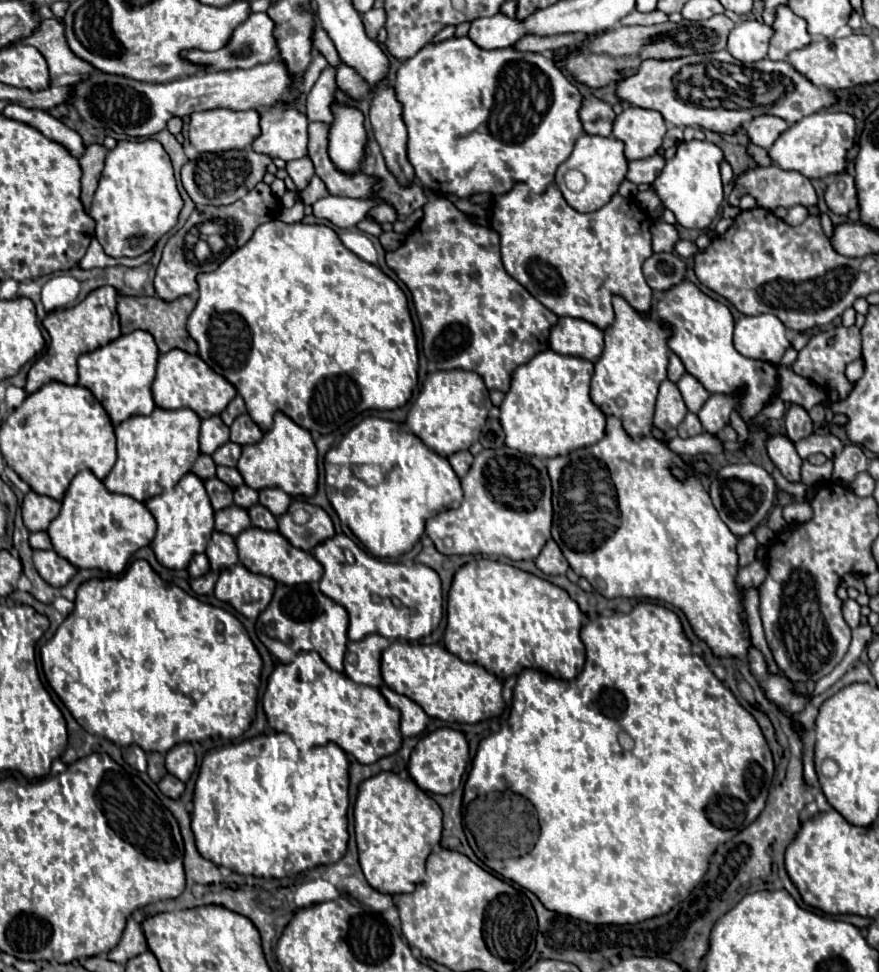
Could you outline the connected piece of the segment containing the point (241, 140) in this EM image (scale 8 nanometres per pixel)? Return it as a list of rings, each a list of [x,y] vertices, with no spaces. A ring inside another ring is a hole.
[[[210,109],[190,115],[190,143],[206,151],[228,151],[244,149],[260,133],[258,111],[232,111],[232,109]]]

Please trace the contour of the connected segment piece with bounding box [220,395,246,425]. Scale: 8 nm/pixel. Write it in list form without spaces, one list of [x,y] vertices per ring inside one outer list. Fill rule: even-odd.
[[[236,395],[236,397],[228,403],[228,407],[220,413],[220,417],[222,417],[222,421],[224,421],[226,425],[232,425],[232,421],[234,421],[238,415],[242,415],[244,411],[246,411],[244,399],[242,399],[240,395]]]

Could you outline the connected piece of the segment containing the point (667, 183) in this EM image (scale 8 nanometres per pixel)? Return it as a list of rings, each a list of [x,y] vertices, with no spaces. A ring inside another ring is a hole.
[[[682,141],[678,145],[678,153],[674,159],[666,161],[662,175],[654,181],[654,189],[666,209],[676,215],[676,221],[688,229],[708,229],[716,219],[720,203],[724,199],[722,193],[722,177],[720,165],[724,161],[724,153],[718,145],[708,141]]]

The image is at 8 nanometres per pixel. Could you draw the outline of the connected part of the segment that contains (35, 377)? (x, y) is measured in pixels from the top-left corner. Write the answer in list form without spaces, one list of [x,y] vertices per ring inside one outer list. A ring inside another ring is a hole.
[[[104,285],[104,287],[98,287],[98,289],[90,291],[86,295],[86,299],[80,301],[78,305],[74,305],[70,309],[50,311],[46,315],[42,325],[50,335],[50,345],[48,345],[46,353],[30,367],[28,383],[24,387],[26,393],[38,391],[48,381],[62,381],[66,385],[78,383],[76,359],[82,353],[94,351],[96,347],[106,345],[106,343],[110,343],[110,341],[114,341],[116,337],[122,335],[118,311],[116,311],[116,299],[118,299],[118,291],[112,285]]]

